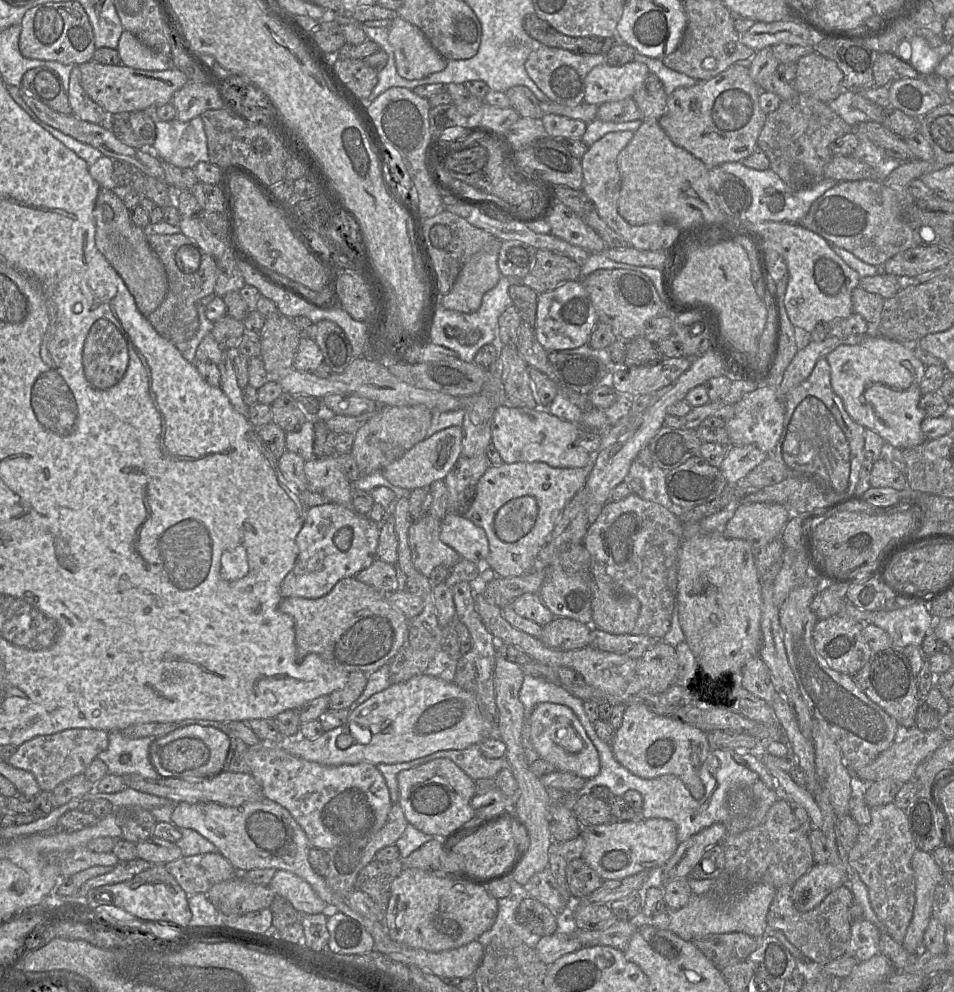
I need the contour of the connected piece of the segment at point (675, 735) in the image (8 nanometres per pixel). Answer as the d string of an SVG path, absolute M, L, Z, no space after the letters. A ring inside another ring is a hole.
M629 704L611 748L617 761L633 774L641 778L673 774L683 781L695 799L704 796L705 788L699 771L712 749L707 733L699 728L672 716L656 714L644 704Z

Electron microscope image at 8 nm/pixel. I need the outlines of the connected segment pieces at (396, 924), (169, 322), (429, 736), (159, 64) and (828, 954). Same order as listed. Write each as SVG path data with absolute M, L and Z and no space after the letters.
M407 868L403 869L391 884L384 924L393 940L414 948L439 952L459 948L477 940L481 934L494 925L497 913L498 899L488 893L487 887L451 880L445 875L431 874L418 868Z
M147 232L146 235L151 248L165 268L168 280L164 300L147 319L163 338L173 344L190 340L199 328L197 303L203 297L214 293L218 278L216 259L181 232L170 235Z
M424 673L422 675L415 676L404 683L391 684L385 690L373 694L358 707L350 711L347 722L345 724L330 731L324 732L322 736L316 739L309 740L298 736L294 739L284 742L269 744L275 744L277 747L286 750L288 753L296 757L302 758L307 761L316 762L324 766L354 765L359 763L370 763L377 765L409 762L441 750L464 750L473 744L480 744L484 739L491 736L498 736L498 726L495 723L495 720L491 721L482 714L474 695L461 689L454 682L446 682Z
M124 30L118 42L118 53L122 64L141 70L167 70L171 58L158 53L142 43L131 32Z
M785 885L776 889L767 914L768 927L783 932L803 955L818 965L823 966L843 956L846 953L852 927L849 909L854 902L854 896L851 889L842 885L827 895L814 909L799 912L792 902L792 886Z

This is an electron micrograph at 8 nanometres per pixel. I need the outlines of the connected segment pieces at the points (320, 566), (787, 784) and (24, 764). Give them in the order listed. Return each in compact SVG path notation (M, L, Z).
M333 502L307 509L305 521L296 536L298 555L294 567L280 586L282 599L316 599L328 594L335 584L370 566L377 558L379 526L352 507Z
M767 768L771 776L773 776L779 784L783 787L785 792L791 796L791 798L805 808L807 811L812 828L819 828L822 830L823 817L815 801L813 795L805 788L796 784L790 777L789 773L784 772L777 768Z
M72 728L50 735L42 735L26 741L17 747L16 752L9 758L8 764L14 768L31 772L41 791L51 792L61 782L79 774L83 774L86 768L97 757L97 755L107 749L109 733L105 730Z

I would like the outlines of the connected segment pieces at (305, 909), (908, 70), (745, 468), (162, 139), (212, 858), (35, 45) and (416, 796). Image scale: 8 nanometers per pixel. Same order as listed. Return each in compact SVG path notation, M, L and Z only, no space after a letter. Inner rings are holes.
M277 870L268 886L276 895L287 899L301 915L328 912L328 905L311 885L292 872Z
M877 53L873 66L874 86L889 85L894 81L922 77L909 63L890 53Z
M754 445L731 446L719 469L728 485L735 485L769 456Z
M201 117L187 122L156 120L156 139L151 151L162 162L180 168L194 168L199 162L209 162L207 136Z
M218 851L182 856L164 866L188 898L189 895L206 893L214 884L240 874Z
M78 1L46 2L31 7L21 21L21 54L30 59L77 64L93 60L95 38L89 17Z
M438 758L400 771L397 783L398 803L405 818L425 834L442 839L452 831L468 826L466 823L475 816L471 806L471 800L476 794L475 781L449 759Z

